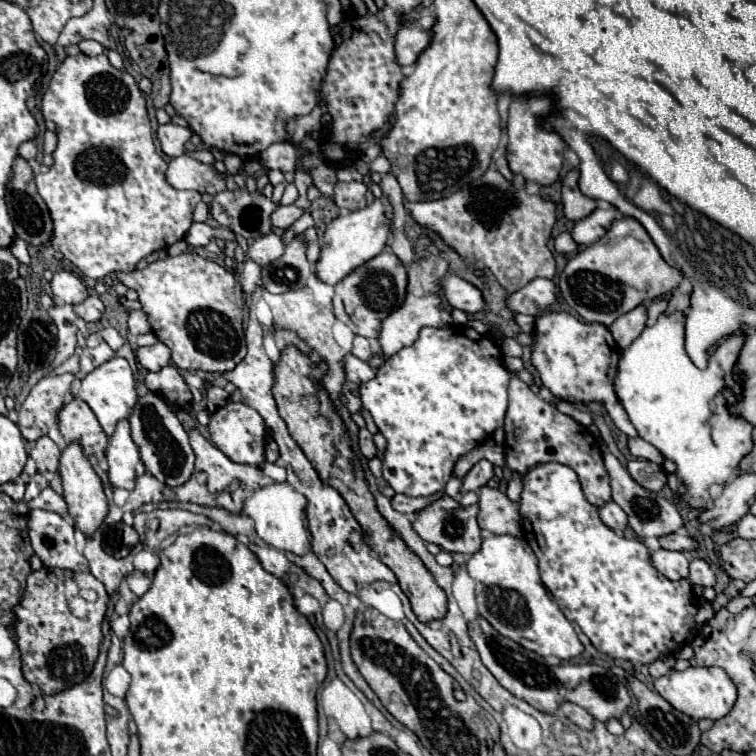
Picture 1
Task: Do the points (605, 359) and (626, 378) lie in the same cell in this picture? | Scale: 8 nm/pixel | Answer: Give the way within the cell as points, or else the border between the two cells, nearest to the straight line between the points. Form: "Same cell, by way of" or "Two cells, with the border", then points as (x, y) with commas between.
Two cells, with the border (621, 349), (617, 374), (614, 378), (614, 390), (622, 406), (626, 409), (634, 428), (638, 431), (638, 435)

